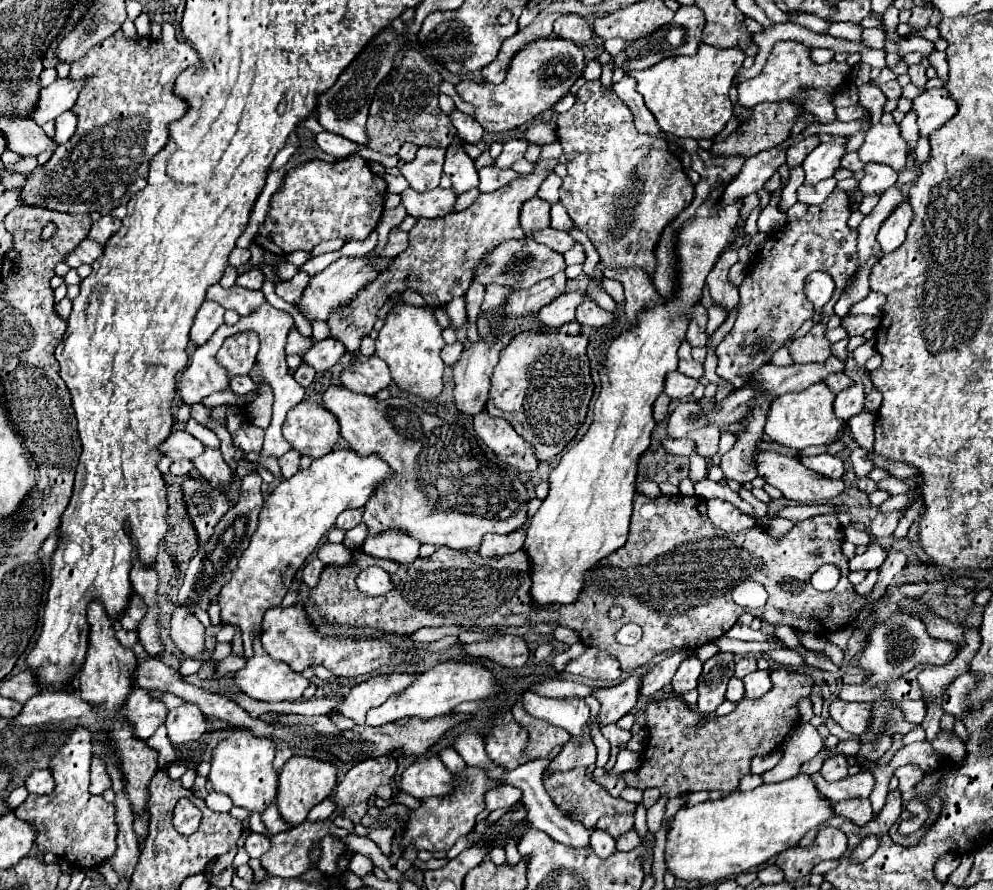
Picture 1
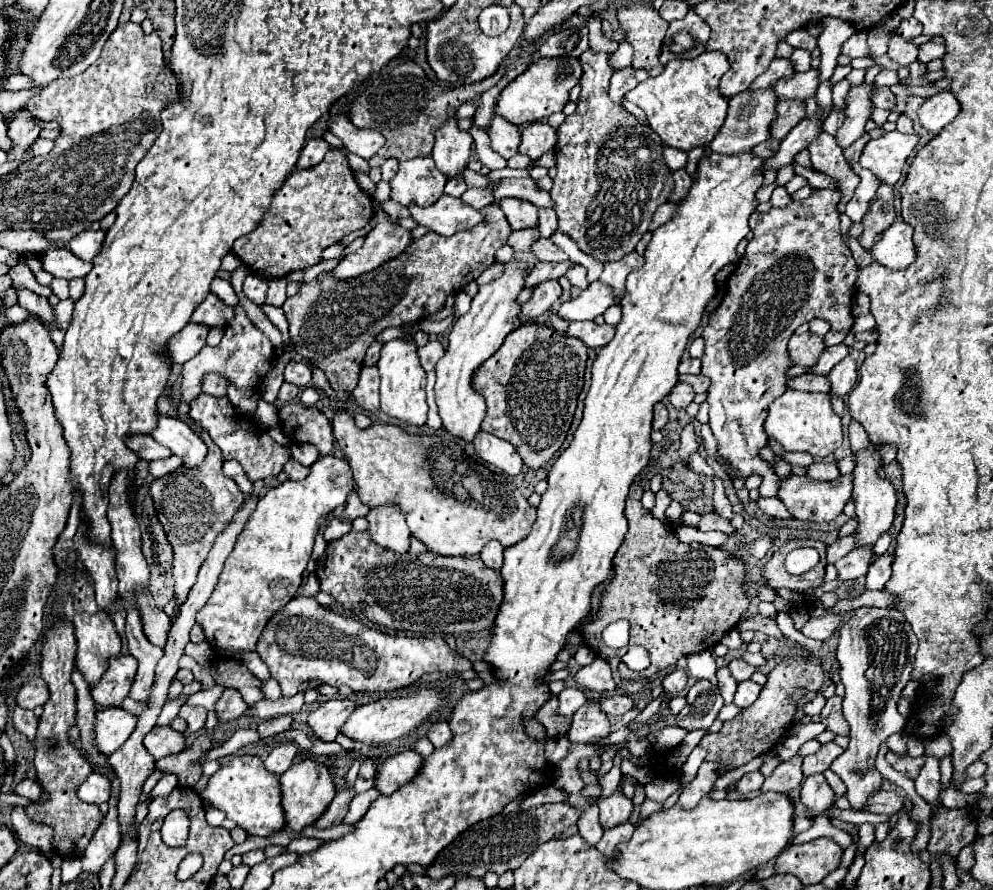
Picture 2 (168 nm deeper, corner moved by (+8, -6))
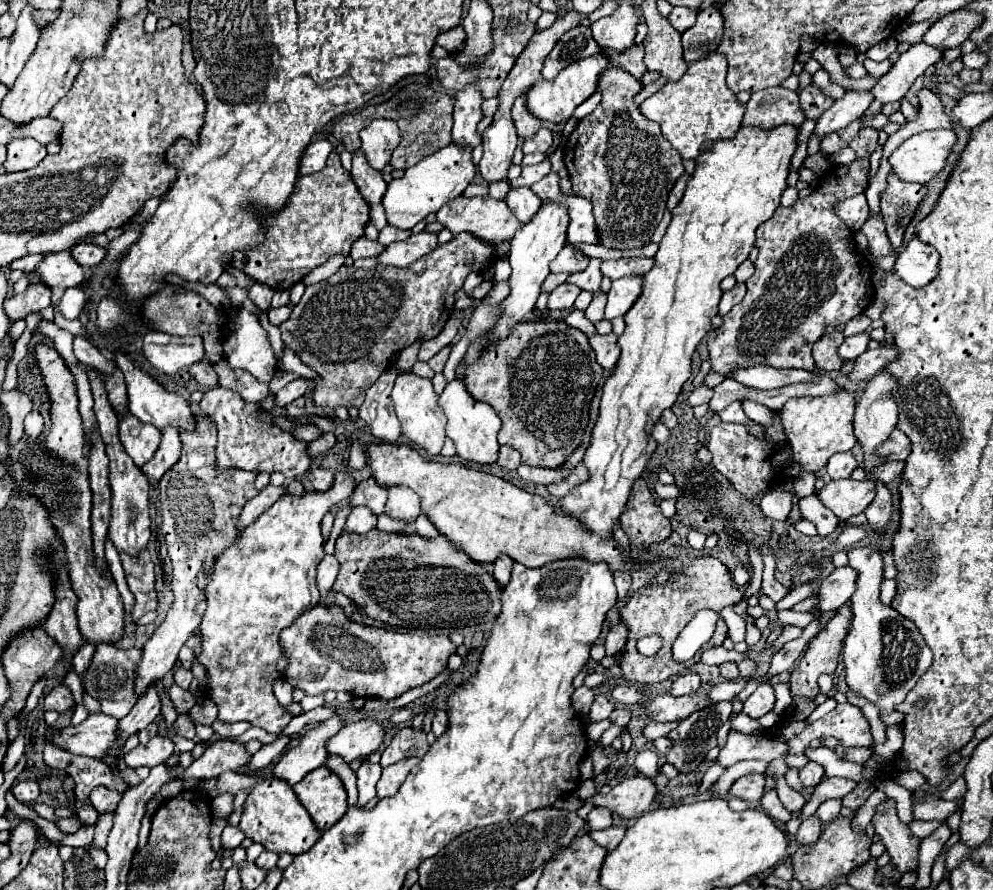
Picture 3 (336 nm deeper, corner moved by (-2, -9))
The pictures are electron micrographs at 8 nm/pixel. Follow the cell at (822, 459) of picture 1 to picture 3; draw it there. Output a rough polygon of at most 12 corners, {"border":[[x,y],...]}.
{"border":[[837,453],[827,463],[831,479],[847,479],[857,467],[851,453]]}

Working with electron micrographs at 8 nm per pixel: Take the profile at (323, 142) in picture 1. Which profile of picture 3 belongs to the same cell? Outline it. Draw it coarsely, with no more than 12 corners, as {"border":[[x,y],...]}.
{"border":[[327,139],[311,143],[301,159],[301,175],[325,167],[333,145]]}

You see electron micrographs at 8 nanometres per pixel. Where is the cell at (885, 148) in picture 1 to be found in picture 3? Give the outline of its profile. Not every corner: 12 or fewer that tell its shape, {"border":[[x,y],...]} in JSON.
{"border":[[923,131],[889,157],[903,181],[927,183],[943,167],[955,133]]}

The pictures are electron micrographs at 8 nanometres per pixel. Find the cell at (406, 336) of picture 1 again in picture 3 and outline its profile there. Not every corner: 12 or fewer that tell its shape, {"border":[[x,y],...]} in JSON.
{"border":[[399,373],[391,399],[403,435],[439,455],[445,413],[431,379]]}

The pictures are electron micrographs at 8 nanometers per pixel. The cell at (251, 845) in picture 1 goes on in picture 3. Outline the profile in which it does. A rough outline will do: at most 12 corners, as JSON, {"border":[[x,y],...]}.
{"border":[[263,851],[255,865],[261,869],[273,869],[279,855]]}

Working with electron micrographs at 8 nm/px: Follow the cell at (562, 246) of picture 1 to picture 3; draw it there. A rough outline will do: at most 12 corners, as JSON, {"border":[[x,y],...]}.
{"border":[[565,245],[553,259],[551,273],[585,269],[589,257]]}

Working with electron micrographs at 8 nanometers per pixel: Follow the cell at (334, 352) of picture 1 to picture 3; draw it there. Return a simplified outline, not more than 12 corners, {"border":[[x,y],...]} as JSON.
{"border":[[297,377],[277,395],[277,405],[289,405],[309,389],[309,379]]}

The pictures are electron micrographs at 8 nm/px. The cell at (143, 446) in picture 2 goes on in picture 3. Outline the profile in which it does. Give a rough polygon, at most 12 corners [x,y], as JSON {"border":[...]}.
{"border":[[127,413],[119,439],[143,467],[161,443],[161,431]]}

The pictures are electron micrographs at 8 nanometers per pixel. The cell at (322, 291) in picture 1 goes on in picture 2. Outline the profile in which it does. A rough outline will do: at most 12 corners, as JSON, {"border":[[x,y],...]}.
{"border":[[383,210],[357,252],[335,268],[337,278],[375,270],[413,242]]}

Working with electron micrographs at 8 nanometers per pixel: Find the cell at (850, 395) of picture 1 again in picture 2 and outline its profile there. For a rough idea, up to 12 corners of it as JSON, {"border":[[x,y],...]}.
{"border":[[851,356],[843,358],[831,374],[831,392],[845,396],[857,384]]}

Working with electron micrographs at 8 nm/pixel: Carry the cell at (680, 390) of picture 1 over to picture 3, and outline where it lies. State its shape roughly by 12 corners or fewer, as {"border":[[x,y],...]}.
{"border":[[695,387],[689,395],[689,405],[709,403],[713,397],[709,387]]}

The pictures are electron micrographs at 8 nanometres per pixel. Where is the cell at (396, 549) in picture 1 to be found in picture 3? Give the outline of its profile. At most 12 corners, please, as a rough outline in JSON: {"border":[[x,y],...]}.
{"border":[[405,487],[389,489],[385,513],[413,523],[421,515],[419,497]]}

